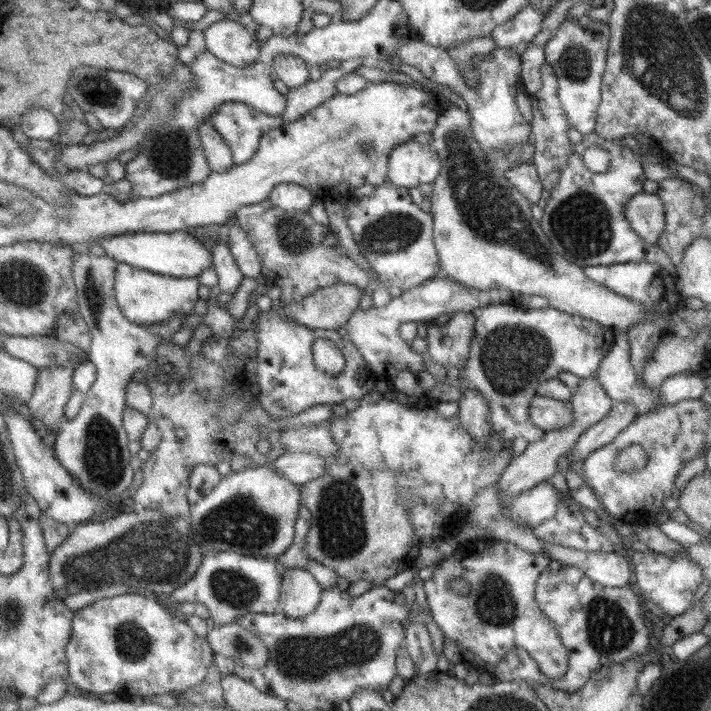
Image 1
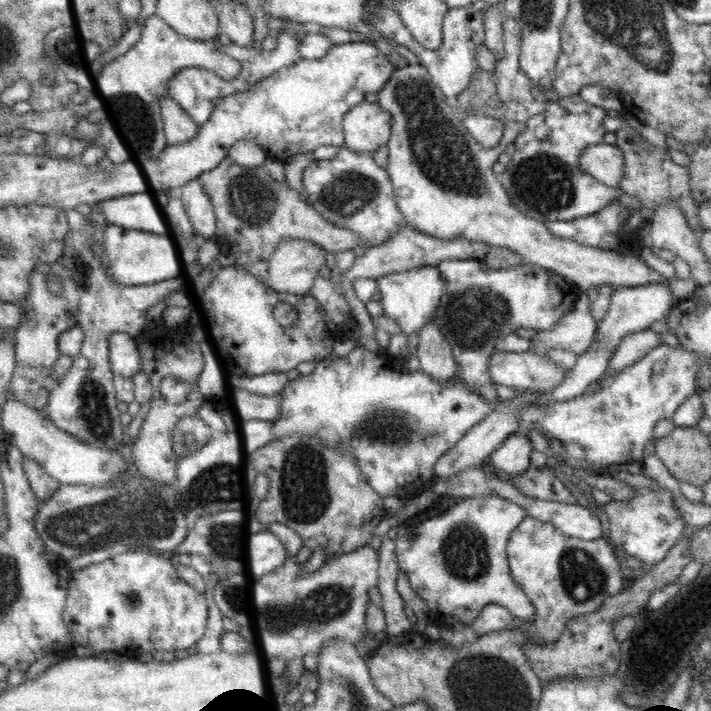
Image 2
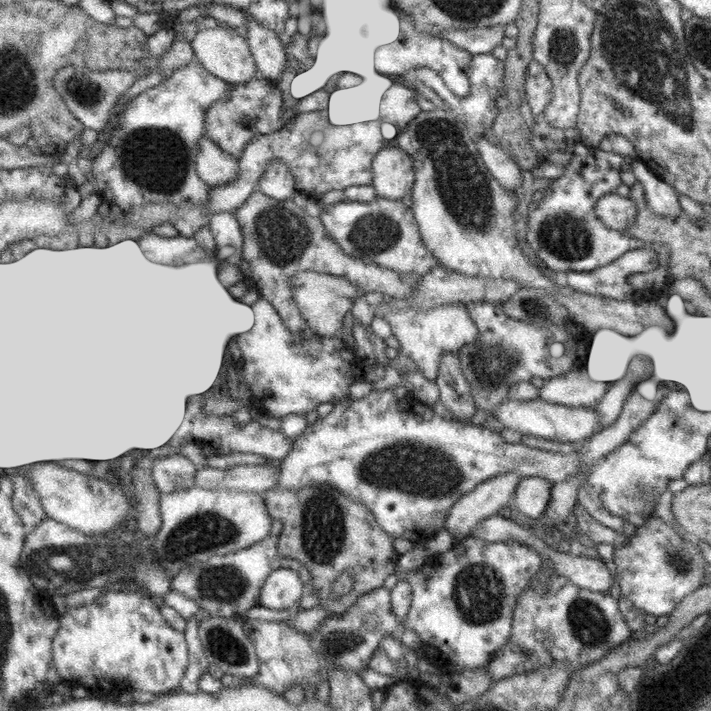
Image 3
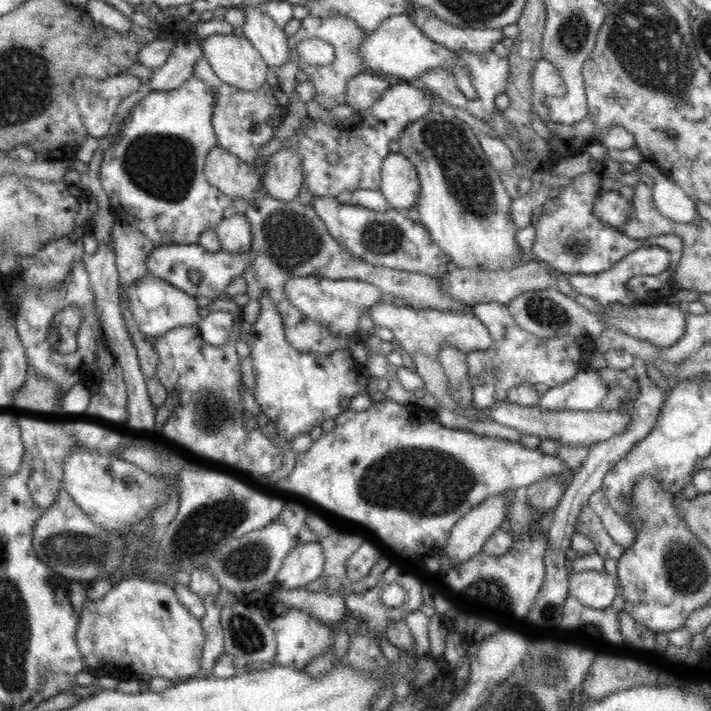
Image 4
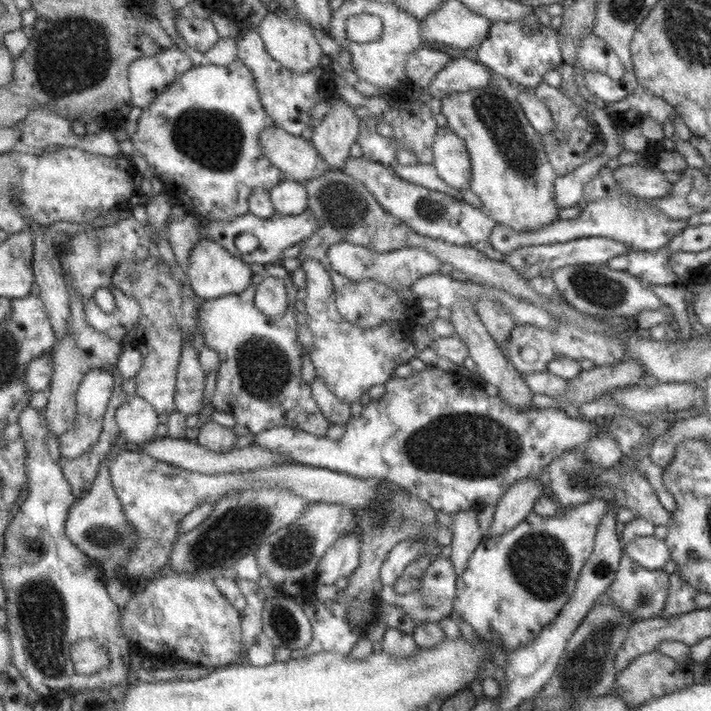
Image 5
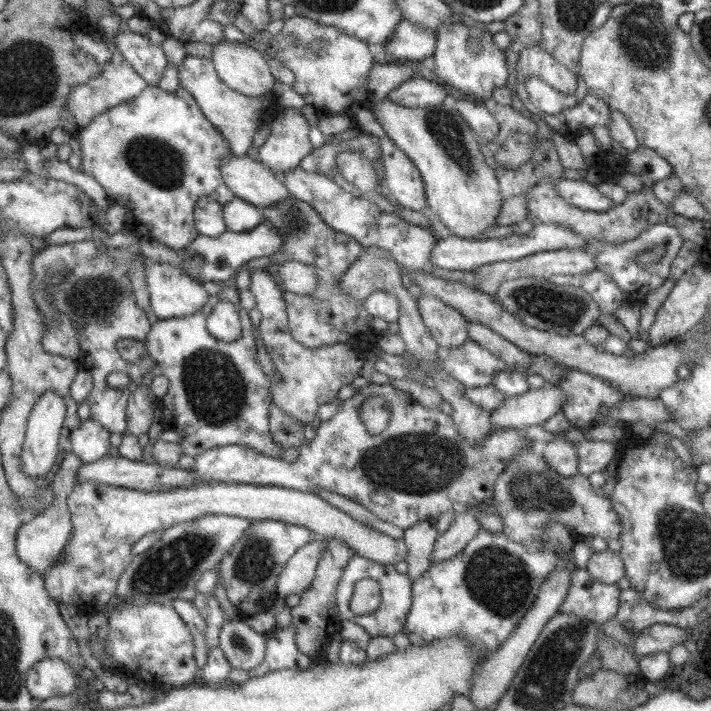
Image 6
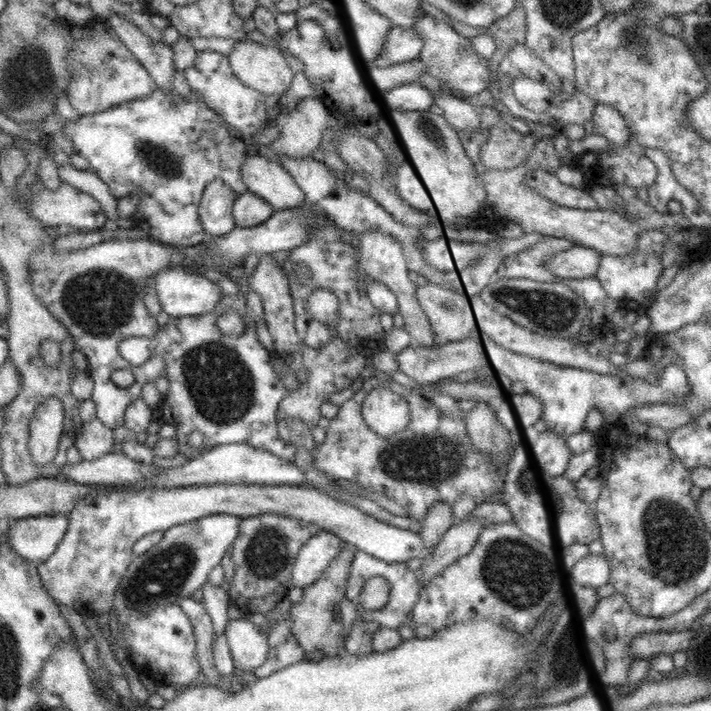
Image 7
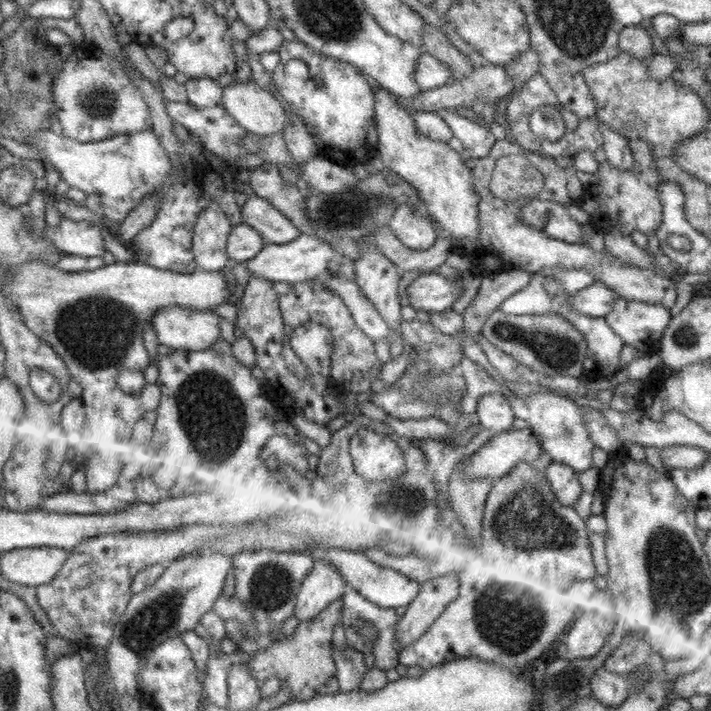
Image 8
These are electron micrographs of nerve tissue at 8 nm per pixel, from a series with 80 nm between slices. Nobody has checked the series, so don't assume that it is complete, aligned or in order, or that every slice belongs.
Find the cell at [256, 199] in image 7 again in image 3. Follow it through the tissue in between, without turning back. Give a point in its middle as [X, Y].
[224, 228]

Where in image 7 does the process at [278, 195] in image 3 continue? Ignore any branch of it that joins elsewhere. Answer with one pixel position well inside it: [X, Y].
[301, 131]

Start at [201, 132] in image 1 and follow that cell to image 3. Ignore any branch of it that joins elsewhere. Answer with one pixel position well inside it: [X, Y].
[216, 169]

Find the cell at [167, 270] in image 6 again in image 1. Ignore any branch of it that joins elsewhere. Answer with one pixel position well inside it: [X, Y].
[144, 298]

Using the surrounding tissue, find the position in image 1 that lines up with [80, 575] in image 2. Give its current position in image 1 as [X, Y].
[83, 613]

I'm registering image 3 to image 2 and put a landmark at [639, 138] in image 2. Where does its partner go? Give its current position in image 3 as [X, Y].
[661, 192]

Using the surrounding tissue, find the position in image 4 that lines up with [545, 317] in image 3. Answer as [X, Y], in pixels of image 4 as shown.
[554, 320]

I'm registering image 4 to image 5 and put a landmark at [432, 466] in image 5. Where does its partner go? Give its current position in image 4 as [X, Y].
[379, 504]

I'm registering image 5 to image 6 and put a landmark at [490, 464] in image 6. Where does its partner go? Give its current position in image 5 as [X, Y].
[535, 447]

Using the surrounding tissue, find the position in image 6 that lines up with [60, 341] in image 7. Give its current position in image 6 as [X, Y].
[57, 342]

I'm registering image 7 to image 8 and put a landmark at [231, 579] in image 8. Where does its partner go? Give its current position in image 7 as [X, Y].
[230, 542]

